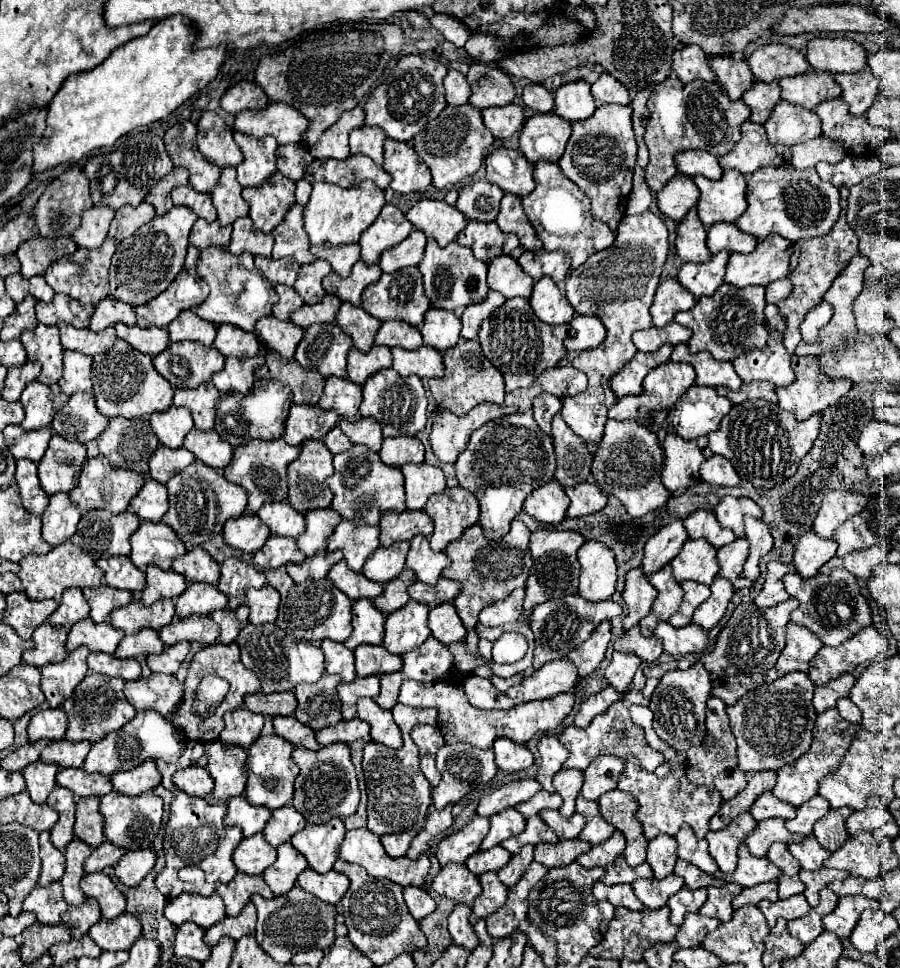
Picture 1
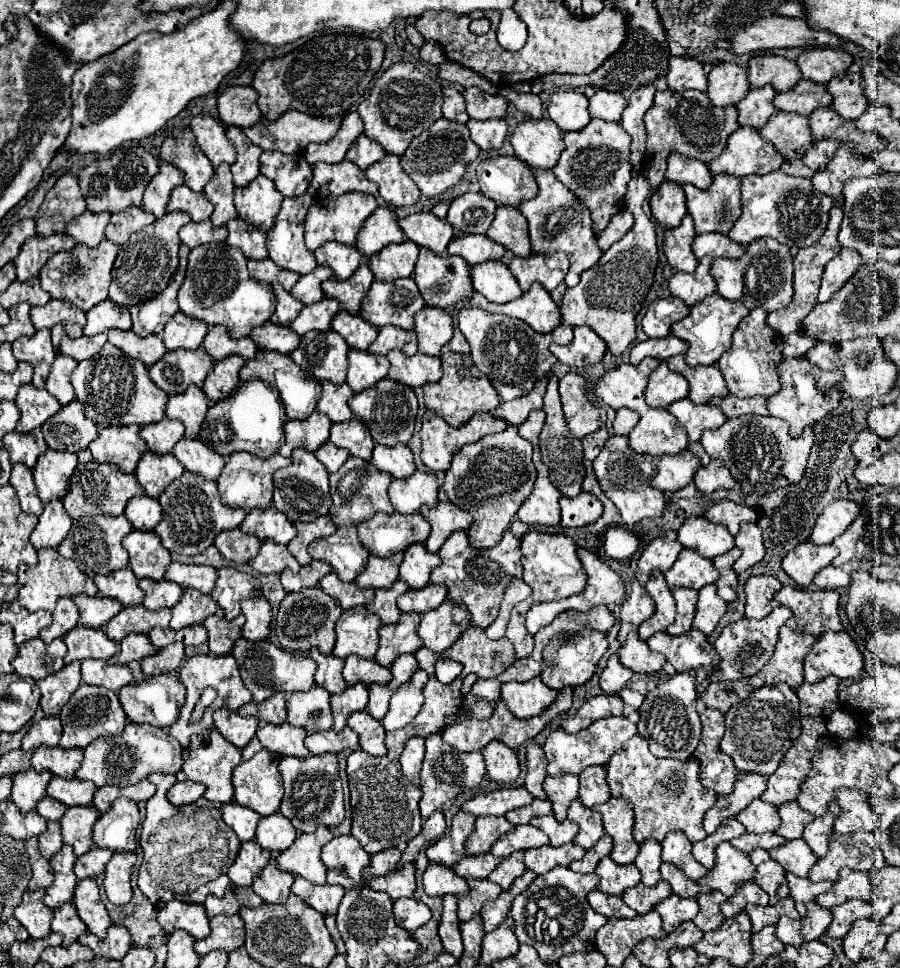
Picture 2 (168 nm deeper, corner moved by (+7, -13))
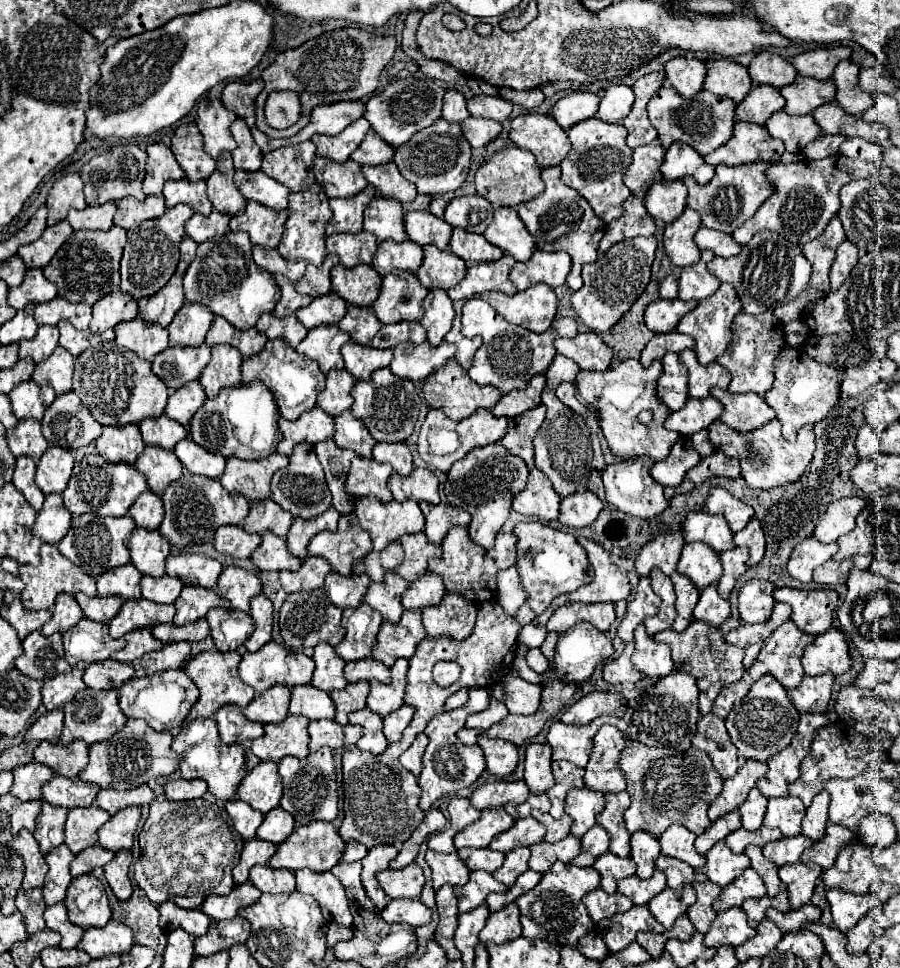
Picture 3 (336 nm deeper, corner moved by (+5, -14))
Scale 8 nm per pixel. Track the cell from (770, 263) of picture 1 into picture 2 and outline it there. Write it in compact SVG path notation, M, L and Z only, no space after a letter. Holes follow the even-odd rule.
M772 237L756 239L740 259L716 259L712 275L718 295L730 301L742 301L748 309L760 307L772 313L792 301L792 255L786 245L780 245Z

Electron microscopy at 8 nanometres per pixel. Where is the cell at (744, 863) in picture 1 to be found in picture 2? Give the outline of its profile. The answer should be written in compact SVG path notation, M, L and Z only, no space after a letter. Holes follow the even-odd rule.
M720 843L716 849L716 869L712 869L700 881L700 885L708 885L710 889L724 893L726 897L732 897L742 883L754 881L754 877L756 867L752 865L752 861L730 843Z

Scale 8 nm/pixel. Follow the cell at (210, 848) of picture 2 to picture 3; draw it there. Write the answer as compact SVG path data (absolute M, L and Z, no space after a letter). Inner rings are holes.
M154 784L154 794L156 800L150 804L150 816L144 822L142 832L138 834L142 856L134 864L136 884L146 892L150 902L162 904L170 900L180 908L200 908L208 894L228 894L234 888L232 868L240 860L244 842L234 832L226 810L218 802L208 802L204 798L188 802L170 802L164 798L164 788L160 784Z

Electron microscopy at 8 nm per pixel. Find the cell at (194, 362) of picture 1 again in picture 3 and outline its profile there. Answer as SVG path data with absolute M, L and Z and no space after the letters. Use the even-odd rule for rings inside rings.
M206 344L200 348L170 346L164 352L156 354L152 370L170 390L176 390L192 380L198 380L202 368L208 362L210 362L210 348Z

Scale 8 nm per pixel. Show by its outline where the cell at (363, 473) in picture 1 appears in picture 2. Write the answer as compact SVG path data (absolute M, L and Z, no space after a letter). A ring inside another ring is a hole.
M350 457L340 471L330 475L330 497L332 497L332 507L330 507L330 517L336 527L350 527L366 521L368 517L374 517L374 513L382 511L392 515L394 507L388 499L388 485L392 477L388 473L380 473L372 461L356 459Z

